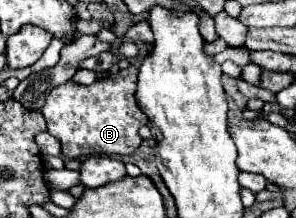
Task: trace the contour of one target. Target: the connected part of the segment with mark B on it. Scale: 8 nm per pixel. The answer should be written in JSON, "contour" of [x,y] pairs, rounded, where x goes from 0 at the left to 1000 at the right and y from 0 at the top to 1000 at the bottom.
{"contour":[[[436,298],[429,317],[402,317],[368,335],[368,353],[321,372],[314,390],[267,390],[253,372],[226,372],[199,399],[186,399],[152,482],[139,491],[139,518],[159,555],[159,601],[206,647],[206,693],[233,729],[274,729],[301,711],[443,711],[470,656],[470,583],[497,573],[490,518],[463,491],[456,463],[456,381],[463,381],[463,307]]]}

